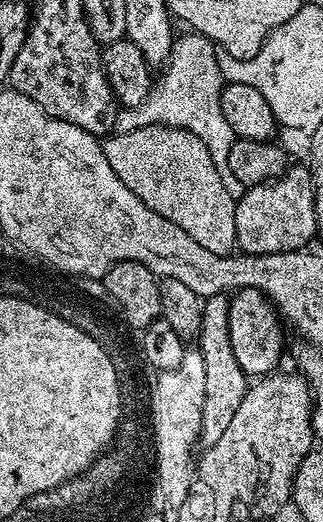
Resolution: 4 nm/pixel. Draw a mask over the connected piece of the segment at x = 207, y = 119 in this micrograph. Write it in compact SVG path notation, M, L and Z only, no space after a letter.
M186 31L173 40L171 53L165 62L162 79L156 88L149 91L146 101L141 105L119 108L121 115L144 115L140 127L150 125L169 125L192 133L202 140L210 153L217 169L221 173L224 187L234 200L238 200L247 191L247 184L238 180L228 168L230 149L238 136L222 113L221 93L226 86L215 53L216 45L211 39L193 31Z

